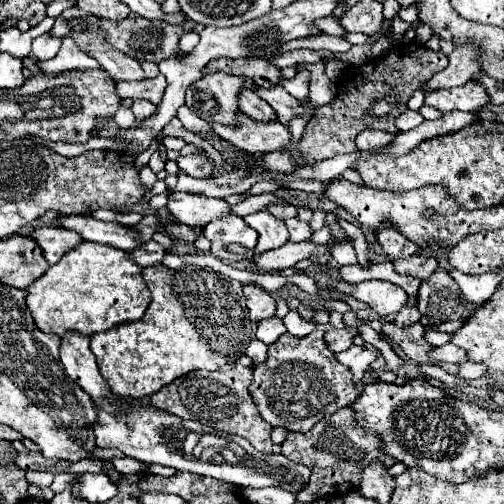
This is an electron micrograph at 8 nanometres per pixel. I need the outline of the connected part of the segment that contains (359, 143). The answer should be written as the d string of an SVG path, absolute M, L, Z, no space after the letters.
M362 131L356 139L356 147L360 151L374 151L380 147L390 145L396 139L396 133L386 133L386 131Z

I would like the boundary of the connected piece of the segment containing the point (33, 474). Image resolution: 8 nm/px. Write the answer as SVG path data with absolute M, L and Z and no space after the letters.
M26 471L26 479L28 479L28 483L38 485L38 487L50 487L54 481L54 475L42 473L42 471Z

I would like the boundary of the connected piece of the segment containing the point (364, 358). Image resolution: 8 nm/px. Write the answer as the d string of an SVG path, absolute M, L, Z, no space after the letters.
M352 345L350 349L338 353L336 359L338 359L338 363L346 365L346 367L352 371L354 381L358 383L358 381L362 381L364 373L370 369L370 363L376 359L376 355L374 355L372 351L368 351L366 347L356 347L356 345Z

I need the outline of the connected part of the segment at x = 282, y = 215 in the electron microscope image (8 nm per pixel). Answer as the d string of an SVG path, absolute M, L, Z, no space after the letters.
M270 205L270 209L268 209L276 219L282 219L282 221L286 221L286 219L290 219L290 217L296 217L296 207L292 207L292 205Z

